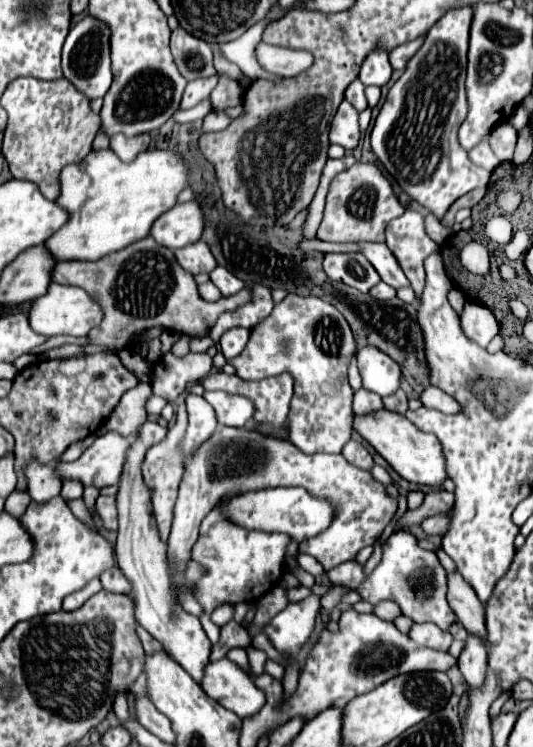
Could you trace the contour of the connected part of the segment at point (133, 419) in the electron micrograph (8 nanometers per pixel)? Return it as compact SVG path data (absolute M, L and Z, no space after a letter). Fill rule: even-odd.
M139 383L137 387L129 389L119 405L115 407L113 415L109 421L97 431L97 435L105 435L109 431L119 433L121 437L129 437L137 431L137 427L147 419L147 399L151 397L151 385L149 383Z

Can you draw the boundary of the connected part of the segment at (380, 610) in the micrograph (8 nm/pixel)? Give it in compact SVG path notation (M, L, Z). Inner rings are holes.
M381 601L375 605L375 615L385 621L395 621L401 615L401 609L391 601Z

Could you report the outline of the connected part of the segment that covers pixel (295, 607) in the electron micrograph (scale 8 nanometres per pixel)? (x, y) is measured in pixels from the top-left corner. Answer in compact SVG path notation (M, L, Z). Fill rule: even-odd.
M311 593L307 599L299 603L289 603L281 613L277 613L273 621L265 627L265 633L273 641L277 651L295 657L301 645L309 639L319 611L319 597Z

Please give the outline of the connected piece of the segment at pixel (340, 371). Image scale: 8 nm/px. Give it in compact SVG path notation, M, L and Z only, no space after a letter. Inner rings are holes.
M289 293L273 307L265 321L251 329L251 337L241 355L229 359L235 375L245 381L265 379L289 371L295 379L291 409L287 415L287 437L303 453L341 453L353 431L353 389L347 381L347 367L357 343L349 323L337 309L317 297Z

